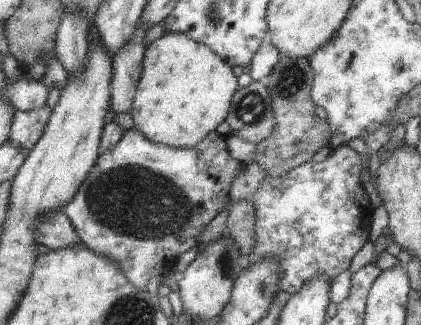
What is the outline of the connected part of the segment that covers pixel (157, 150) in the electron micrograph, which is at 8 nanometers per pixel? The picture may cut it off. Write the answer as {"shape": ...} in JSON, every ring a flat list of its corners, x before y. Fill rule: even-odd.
{"shape":[[133,127,124,131,123,138,115,145,113,150,99,155,95,166,89,171,87,178,79,187,77,194,69,204,62,208,62,211,67,215,71,221,75,232,78,232,79,238,86,247,89,247,95,254,111,259,117,267,123,271,127,280,131,281,133,286,136,286,141,291,147,290,149,281,160,274,169,274,176,260,187,250,191,250,193,246,198,245,199,236,203,234,207,225,221,212,227,208,229,190,231,182,241,174,242,163,235,160,228,152,226,137,217,133,217,131,210,132,199,144,196,144,190,149,176,149,167,145,151,142,139,129]]}

